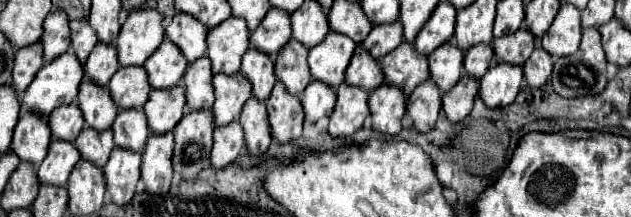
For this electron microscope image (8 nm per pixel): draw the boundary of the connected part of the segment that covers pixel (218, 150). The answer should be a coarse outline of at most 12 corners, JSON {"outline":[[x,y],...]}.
{"outline":[[239,120],[215,126],[211,166],[235,162],[243,146]]}

